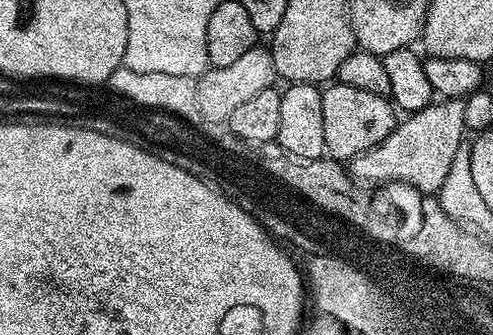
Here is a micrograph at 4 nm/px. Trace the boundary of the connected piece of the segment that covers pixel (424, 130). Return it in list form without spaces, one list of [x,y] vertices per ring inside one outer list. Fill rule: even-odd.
[[[440,99],[433,101],[427,107],[423,107],[421,111],[411,112],[405,119],[408,119],[405,123],[404,120],[397,122],[395,129],[390,133],[390,137],[386,137],[386,141],[374,145],[374,149],[370,149],[358,158],[351,160],[350,167],[357,175],[367,176],[370,183],[408,183],[412,187],[418,188],[419,191],[436,193],[436,190],[447,179],[449,182],[456,166],[456,157],[462,151],[460,142],[463,141],[464,135],[466,136],[464,100]]]

